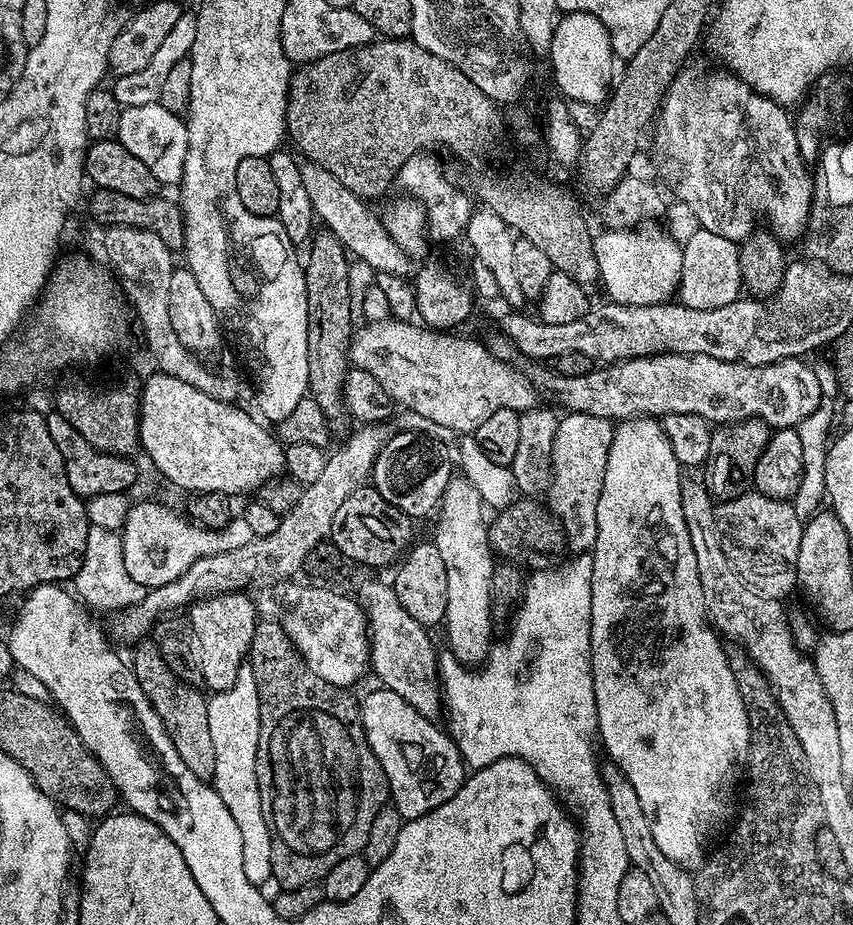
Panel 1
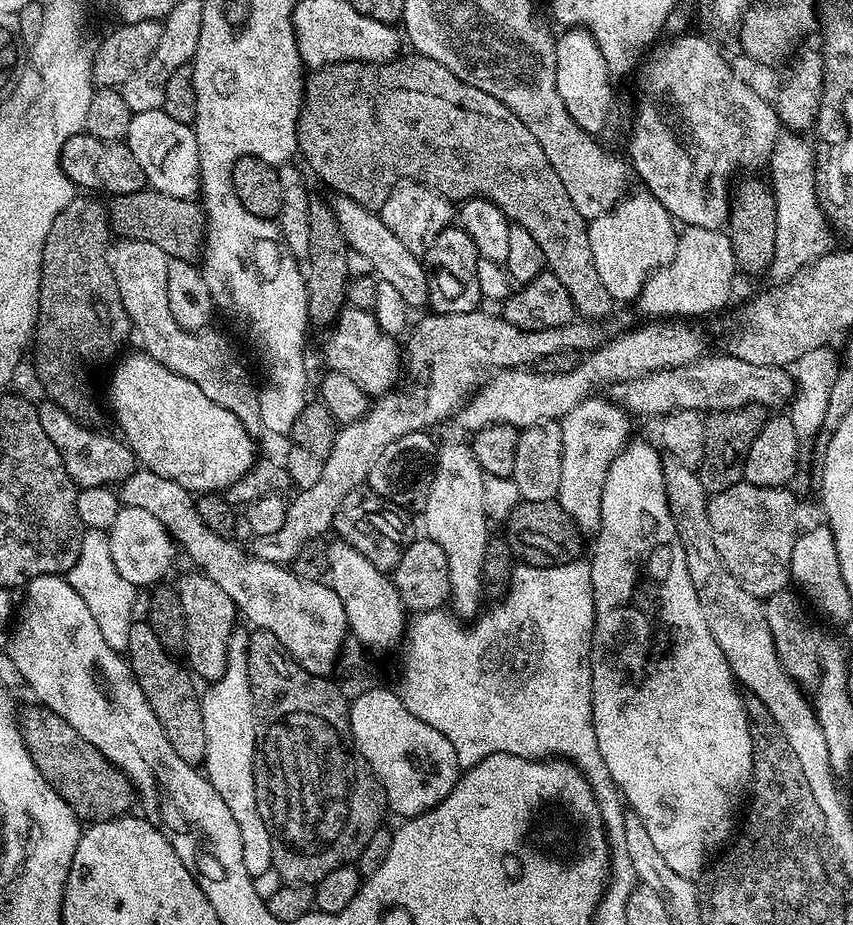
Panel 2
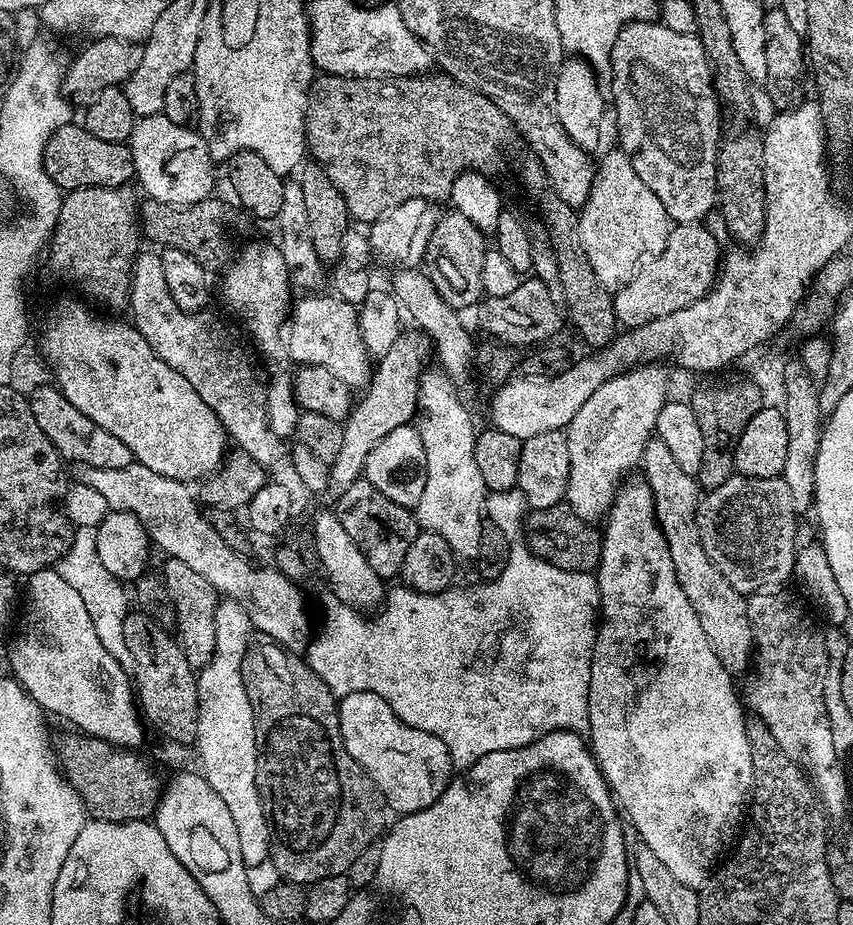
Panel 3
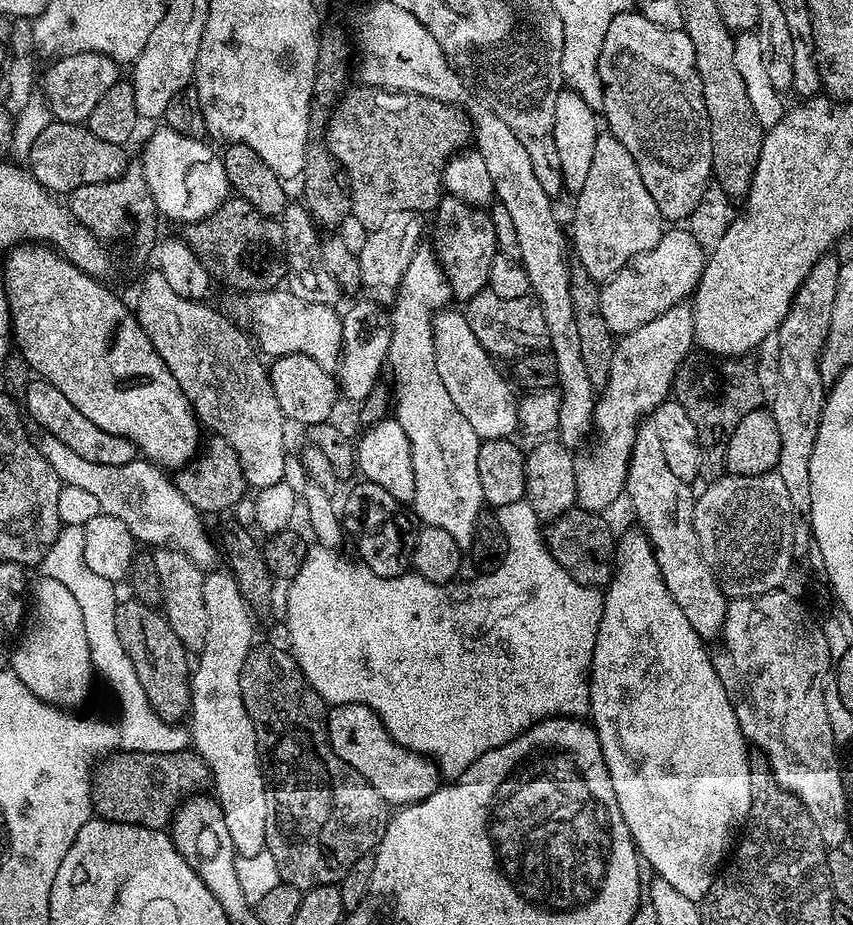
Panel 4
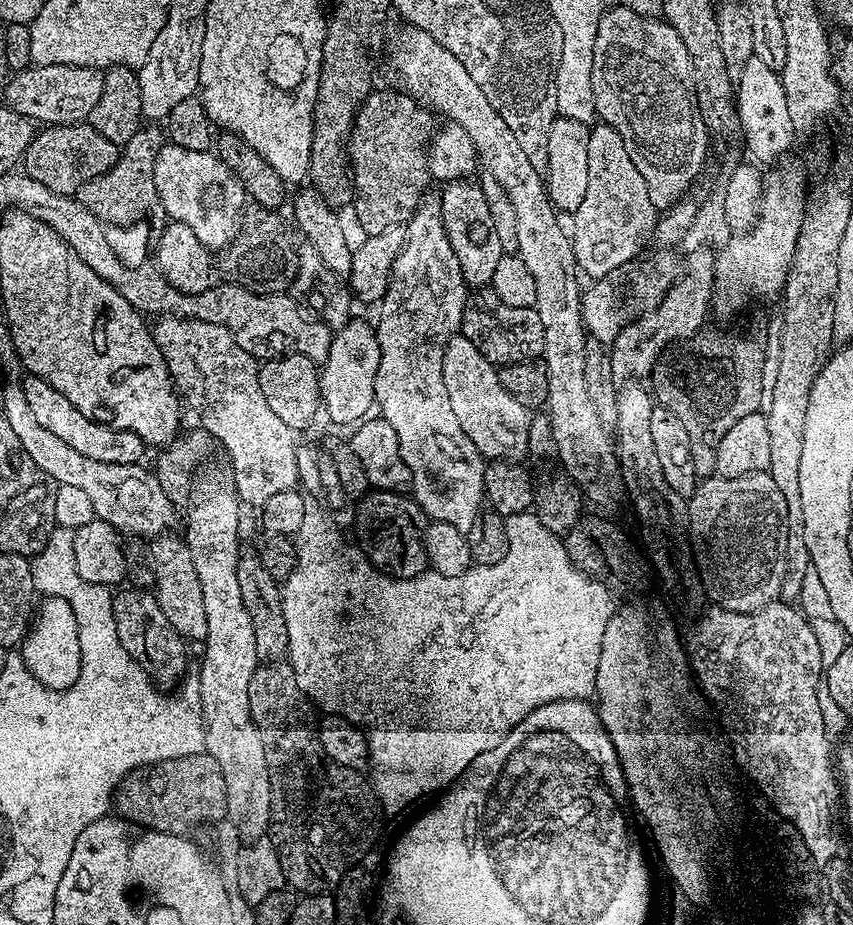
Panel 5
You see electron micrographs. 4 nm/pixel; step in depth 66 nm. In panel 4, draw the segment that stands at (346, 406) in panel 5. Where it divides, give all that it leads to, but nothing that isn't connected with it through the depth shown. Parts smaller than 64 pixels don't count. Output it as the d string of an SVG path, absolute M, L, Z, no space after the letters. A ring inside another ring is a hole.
M360 300L341 317L343 322L343 346L337 365L337 385L346 397L363 402L377 387L376 380L387 363L391 327L387 311L380 310L370 300ZM376 384L376 385L375 385Z

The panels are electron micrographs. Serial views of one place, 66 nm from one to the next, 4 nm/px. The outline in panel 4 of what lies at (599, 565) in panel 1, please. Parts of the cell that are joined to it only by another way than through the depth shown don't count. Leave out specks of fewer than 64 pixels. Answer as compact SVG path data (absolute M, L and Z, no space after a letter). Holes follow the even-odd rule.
M643 531L628 532L616 542L616 558L612 569L612 579L606 585L604 597L604 617L600 619L598 634L594 642L594 654L588 689L590 696L587 699L590 713L590 723L596 729L596 737L602 746L602 754L606 766L610 770L610 778L614 782L614 794L618 798L618 806L622 818L626 818L626 826L636 844L637 853L642 857L643 863L648 864L656 871L659 879L670 882L678 894L686 894L686 898L701 901L716 881L722 865L729 859L742 829L748 822L748 815L752 809L752 765L750 763L749 745L746 743L742 730L738 726L738 718L734 718L734 706L730 706L730 698L718 678L715 666L712 665L712 656L707 652L705 641L686 622L686 614L674 602L670 590L666 590L666 582L662 578L662 570L656 561L656 554L652 543L648 541Z

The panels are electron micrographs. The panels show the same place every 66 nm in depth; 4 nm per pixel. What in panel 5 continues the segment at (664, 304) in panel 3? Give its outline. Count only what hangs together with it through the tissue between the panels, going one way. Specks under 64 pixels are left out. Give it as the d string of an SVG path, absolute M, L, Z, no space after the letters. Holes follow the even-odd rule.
M659 249L655 256L646 262L639 259L628 261L621 268L616 268L609 277L595 279L589 289L581 293L580 316L584 323L585 331L597 339L597 343L610 346L616 340L616 336L624 327L628 314L620 308L614 308L614 288L610 283L618 283L619 280L625 285L625 290L632 296L633 300L644 305L644 308L652 308L660 303L662 297L675 284L680 274L680 258L671 249Z

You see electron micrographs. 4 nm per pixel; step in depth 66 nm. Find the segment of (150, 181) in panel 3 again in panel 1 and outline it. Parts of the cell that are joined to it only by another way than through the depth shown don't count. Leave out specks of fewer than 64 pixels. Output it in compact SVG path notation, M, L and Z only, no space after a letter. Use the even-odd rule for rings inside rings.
M157 102L146 106L121 108L115 139L119 140L122 146L126 146L126 150L130 150L134 158L139 158L149 167L150 172L158 178L161 186L179 185L186 166L188 125L181 117L170 114L166 106Z

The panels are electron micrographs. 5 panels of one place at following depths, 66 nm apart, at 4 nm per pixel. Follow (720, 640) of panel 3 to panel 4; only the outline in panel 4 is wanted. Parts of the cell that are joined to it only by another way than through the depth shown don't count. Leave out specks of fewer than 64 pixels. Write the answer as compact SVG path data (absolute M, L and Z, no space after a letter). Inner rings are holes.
M644 422L637 427L634 446L628 463L627 499L632 499L632 508L640 519L642 529L656 554L656 561L662 570L666 590L678 602L686 622L694 626L700 639L705 642L715 641L724 631L724 619L728 613L729 597L716 583L716 576L706 566L698 546L698 534L694 534L694 506L696 496L693 485L687 480L676 477L666 462L662 451L662 442L658 430L651 422Z

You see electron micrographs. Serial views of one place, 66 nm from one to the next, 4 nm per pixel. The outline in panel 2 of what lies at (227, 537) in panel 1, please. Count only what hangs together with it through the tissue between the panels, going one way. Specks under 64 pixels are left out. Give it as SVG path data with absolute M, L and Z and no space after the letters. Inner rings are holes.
M123 505L114 518L114 522L106 530L110 542L110 558L114 558L114 566L118 566L118 574L126 578L126 582L137 586L155 585L168 572L178 548L172 535L150 514L150 510L138 506Z

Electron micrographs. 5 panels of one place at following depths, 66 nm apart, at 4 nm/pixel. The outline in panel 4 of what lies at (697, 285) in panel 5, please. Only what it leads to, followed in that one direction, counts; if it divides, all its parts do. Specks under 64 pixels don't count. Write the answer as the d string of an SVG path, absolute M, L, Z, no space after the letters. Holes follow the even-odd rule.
M683 302L616 340L608 385L599 393L592 413L596 445L585 456L575 457L576 502L579 507L588 512L603 513L604 508L625 495L628 463L637 427L645 418L651 417L663 400L669 399L676 372L693 351L693 330L691 307Z

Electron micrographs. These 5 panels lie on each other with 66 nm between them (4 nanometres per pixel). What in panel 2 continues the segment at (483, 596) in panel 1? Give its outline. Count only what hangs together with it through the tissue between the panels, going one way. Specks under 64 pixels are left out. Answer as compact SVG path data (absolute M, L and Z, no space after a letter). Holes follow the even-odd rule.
M467 443L448 444L445 448L443 445L436 457L436 477L422 505L423 535L438 542L446 554L446 562L450 562L450 604L460 614L475 613L481 607L480 595L486 592L482 562L486 558L490 521L482 506L482 482L485 475Z

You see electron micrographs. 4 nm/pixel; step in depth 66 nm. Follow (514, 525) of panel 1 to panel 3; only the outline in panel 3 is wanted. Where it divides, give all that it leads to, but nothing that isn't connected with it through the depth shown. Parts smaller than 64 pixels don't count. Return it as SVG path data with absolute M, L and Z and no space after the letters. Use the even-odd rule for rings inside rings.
M564 502L529 511L527 515L522 524L522 540L532 555L549 560L563 572L592 572L599 568L602 532L596 524L578 518L578 514L574 514L574 510Z

